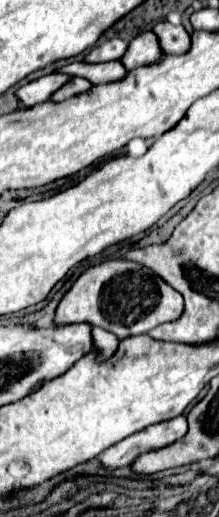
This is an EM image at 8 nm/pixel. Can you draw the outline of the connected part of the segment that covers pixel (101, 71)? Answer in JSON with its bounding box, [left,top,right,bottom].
[60,60,128,84]

